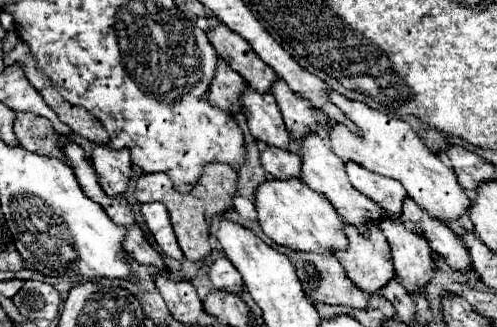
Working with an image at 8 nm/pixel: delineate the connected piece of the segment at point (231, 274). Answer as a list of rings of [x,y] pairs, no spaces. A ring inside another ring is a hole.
[[[217,251],[211,253],[211,259],[213,259],[213,263],[209,265],[209,277],[211,277],[211,283],[215,285],[215,289],[239,295],[245,289],[245,285],[243,285],[239,271],[233,267],[233,263]]]

